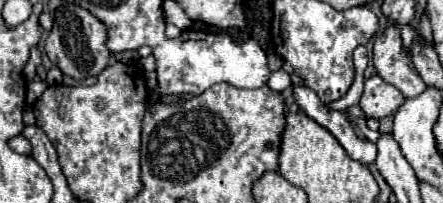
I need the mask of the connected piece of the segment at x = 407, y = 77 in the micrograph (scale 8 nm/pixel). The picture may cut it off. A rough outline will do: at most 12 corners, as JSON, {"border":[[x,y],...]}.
{"border":[[395,24],[375,36],[373,64],[385,82],[415,98],[427,88],[403,52]]}

